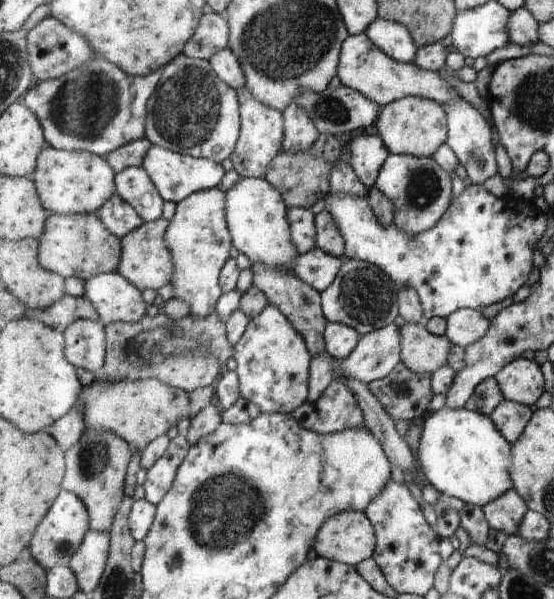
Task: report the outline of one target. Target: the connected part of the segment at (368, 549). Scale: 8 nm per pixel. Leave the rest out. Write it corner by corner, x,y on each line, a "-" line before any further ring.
341,512
323,525
313,549
318,557
356,567
375,552
375,528
363,512

